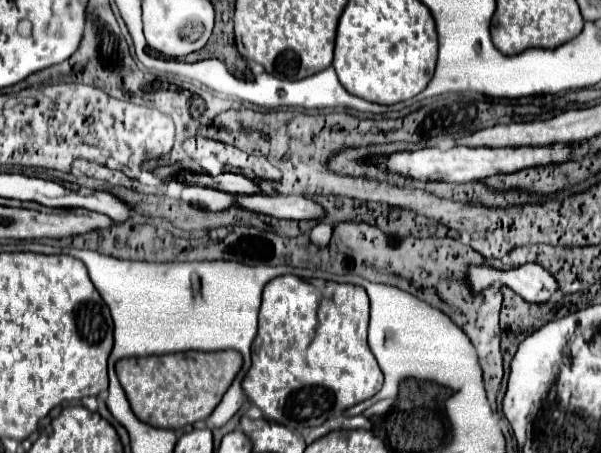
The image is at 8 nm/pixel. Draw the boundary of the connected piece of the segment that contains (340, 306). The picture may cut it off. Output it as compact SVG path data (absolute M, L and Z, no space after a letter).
M296 275L272 279L262 293L258 335L252 343L252 367L242 379L244 393L268 421L298 431L322 425L326 419L344 413L348 407L370 399L382 387L382 371L366 341L369 314L369 297L358 285L324 279L306 281Z

